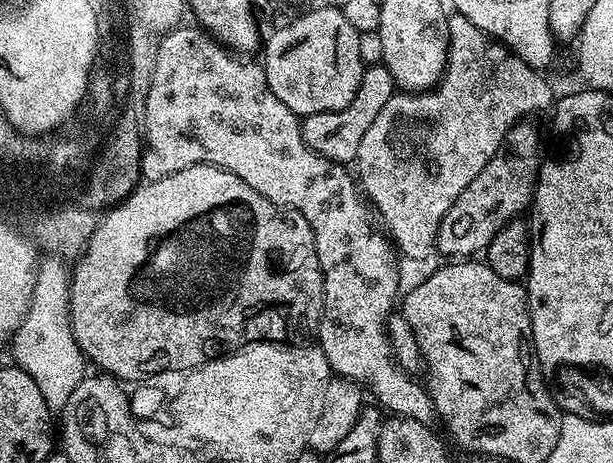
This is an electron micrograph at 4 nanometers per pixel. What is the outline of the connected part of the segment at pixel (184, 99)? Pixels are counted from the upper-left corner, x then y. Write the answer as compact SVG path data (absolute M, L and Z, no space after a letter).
M188 24L182 25L176 30L170 30L168 34L160 39L158 56L156 57L156 73L151 78L150 92L146 94L146 98L143 101L143 107L145 107L145 114L143 113L143 137L147 145L144 147L144 154L141 158L141 178L145 182L157 182L160 178L171 176L175 172L183 172L183 168L191 168L192 166L220 166L221 169L239 176L239 180L251 184L251 188L255 188L255 192L259 192L264 198L276 204L276 206L299 212L303 216L303 220L307 220L307 224L311 224L313 229L315 248L319 256L319 268L323 276L325 299L321 309L321 323L315 332L315 338L321 347L321 351L327 356L327 364L330 371L338 378L348 378L350 382L360 384L368 393L370 390L377 397L378 403L376 402L376 405L382 411L388 412L390 410L388 412L390 415L399 418L410 418L411 420L419 420L426 424L432 423L437 418L437 409L433 406L428 389L422 383L420 386L416 382L417 378L412 373L404 371L400 367L400 364L393 358L392 345L389 343L387 321L398 305L399 294L397 298L397 289L401 286L401 274L397 271L398 251L395 249L392 241L380 229L377 231L369 227L370 211L367 209L366 199L363 197L354 175L350 171L349 175L345 171L348 169L342 163L321 158L308 146L303 140L303 132L301 131L302 119L298 115L293 114L291 108L287 108L287 104L283 104L283 100L279 100L279 96L275 96L275 92L271 92L271 88L267 84L264 65L260 61L248 62L245 58L248 57L238 56L234 51L222 46L212 34L200 28L192 30Z

